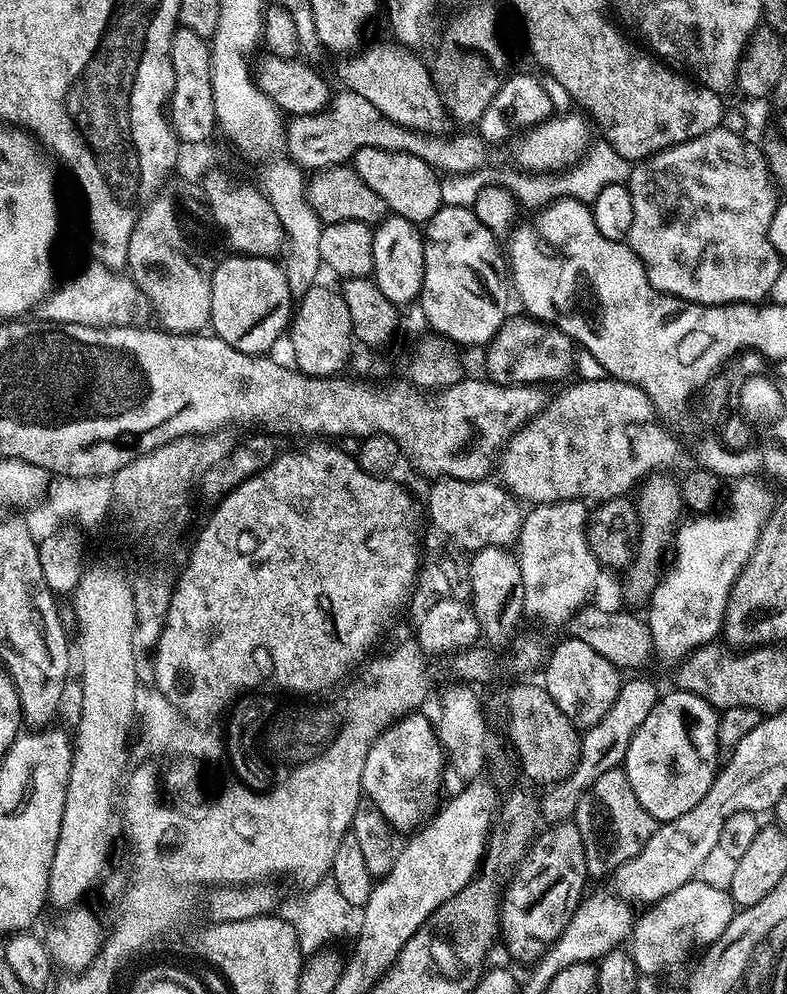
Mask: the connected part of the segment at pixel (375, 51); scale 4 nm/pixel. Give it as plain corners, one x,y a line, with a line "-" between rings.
399,42
392,44
372,44
365,52
359,51
349,58
341,59
340,80
345,89
354,94
362,94
366,102
371,102
394,122
412,128
416,132
437,133
444,129
450,114
445,99
437,90
427,63
415,56
411,47

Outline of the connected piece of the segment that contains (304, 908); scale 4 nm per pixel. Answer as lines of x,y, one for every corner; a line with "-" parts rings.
330,874
324,876
321,881
313,883
309,888
311,889
304,894
283,897
276,911
277,915
293,926
301,955
312,955
342,935
349,940
360,936
365,918
364,907
353,906
342,897
342,894
338,894
336,883

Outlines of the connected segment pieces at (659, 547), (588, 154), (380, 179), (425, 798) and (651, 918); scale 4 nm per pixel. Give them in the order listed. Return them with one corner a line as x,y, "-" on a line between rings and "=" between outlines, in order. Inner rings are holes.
652,474
639,485
634,496
636,513
640,519
640,538
636,541
634,555
627,565
628,581
624,584
624,592
634,603
643,605
651,597
660,583
662,568
660,570
660,559
664,551
673,547
677,529
682,524
680,515
685,515
686,507
684,498
680,493
680,485
674,479
664,474
-
637,495
637,496
636,496
-
644,600
644,601
643,601
=
600,138
600,141
589,143
582,155
574,164
551,174
533,174
521,170
516,166
500,166
500,176
496,176
496,183
512,192
518,205
531,210
539,210
554,200
583,200
591,202
606,190
608,184
623,184
632,173
632,164
627,155
620,156
616,148
611,148
609,141
=
363,148
354,158
354,167
362,182
366,182
366,186
370,186
370,190
386,202
389,213
406,218
411,224
427,225
428,220
434,218
436,211
442,207
441,177
435,168
422,162
422,158
390,149
=
411,712
386,728
370,746
366,766
362,766
363,795
382,810
382,818
397,833
419,829
436,815
442,800
440,779
446,773
444,747
436,735
435,723
422,713
=
700,879
687,880
682,886
678,886
678,890
666,894
661,900
657,900
655,904
644,910
641,916
639,913
630,937
630,951
637,973
644,975
645,972
646,975
652,976
663,964
676,964
679,960
686,959
692,951
695,953
713,944
722,934
722,930
730,926
730,918
738,911
735,902
732,901
731,892
727,887
720,885
719,888
716,884
707,884
706,881

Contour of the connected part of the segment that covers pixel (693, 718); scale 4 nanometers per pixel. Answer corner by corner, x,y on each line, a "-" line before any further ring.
671,690
657,699
654,710
638,728
622,765
638,802
657,822
694,810
710,790
718,771
718,712
689,692

